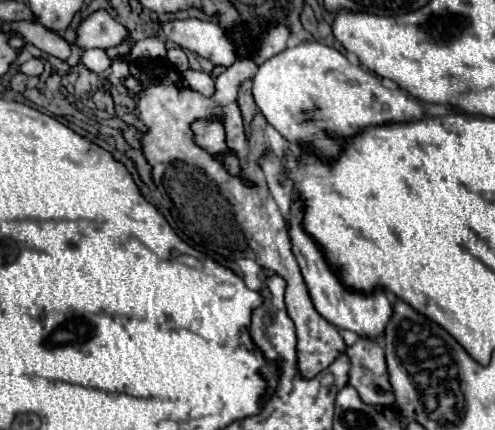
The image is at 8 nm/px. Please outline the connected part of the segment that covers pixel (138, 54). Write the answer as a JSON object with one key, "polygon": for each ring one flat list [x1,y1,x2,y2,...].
{"polygon":[[146,38,142,42,136,42,134,48,130,48,130,60,160,60,166,58,164,42,154,38]]}

